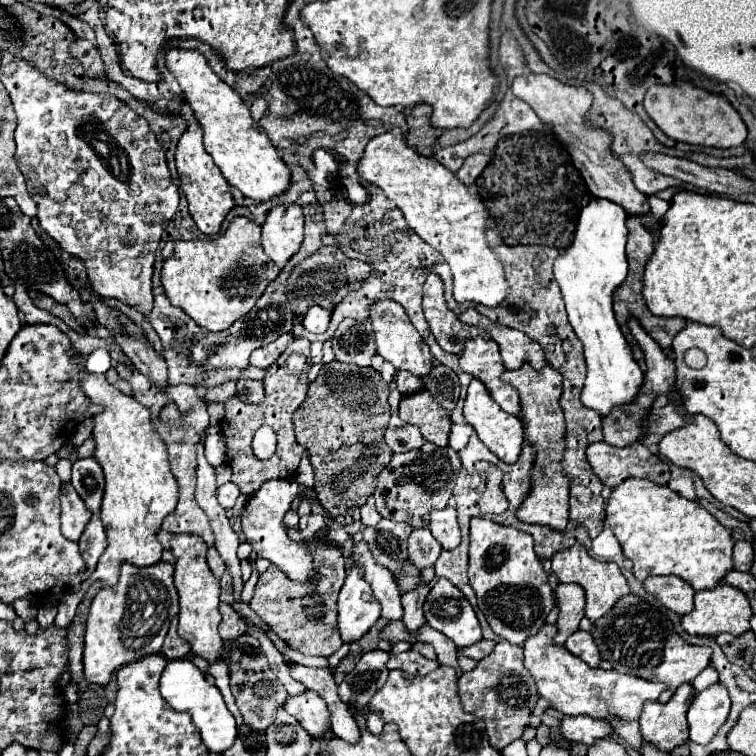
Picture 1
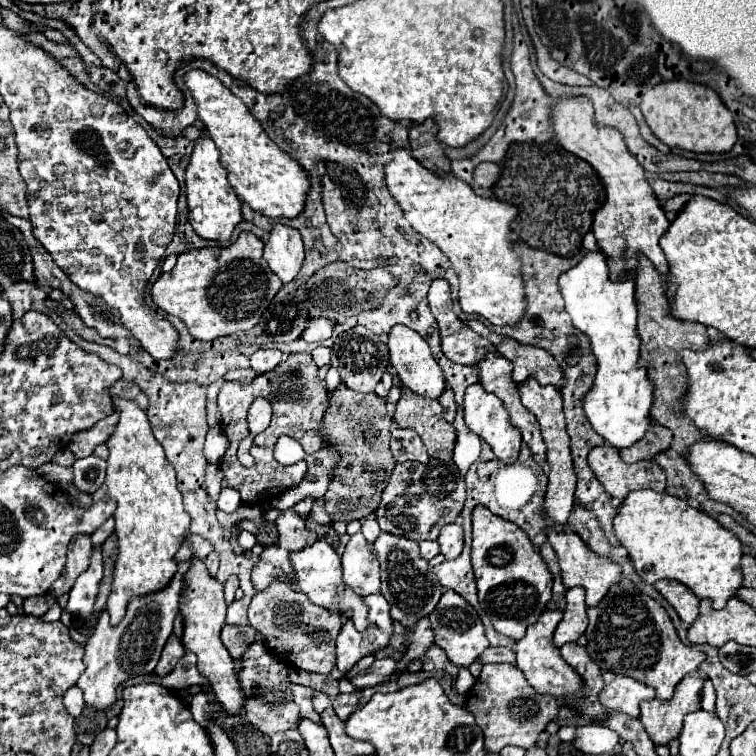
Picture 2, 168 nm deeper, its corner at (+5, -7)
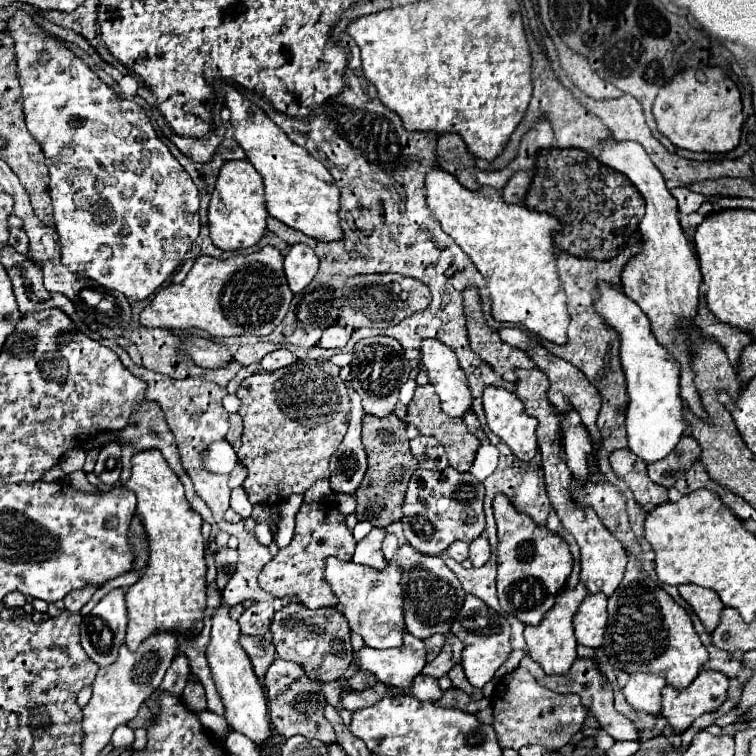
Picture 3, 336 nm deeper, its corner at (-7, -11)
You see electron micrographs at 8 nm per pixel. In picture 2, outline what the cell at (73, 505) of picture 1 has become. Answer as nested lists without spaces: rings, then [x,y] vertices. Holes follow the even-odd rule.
[[[76,535],[70,545],[68,545],[68,561],[66,567],[60,575],[60,579],[56,579],[56,583],[52,585],[50,593],[54,597],[68,593],[76,575],[80,575],[82,571],[88,569],[88,557],[90,557],[90,549],[92,549],[92,541],[88,535]]]

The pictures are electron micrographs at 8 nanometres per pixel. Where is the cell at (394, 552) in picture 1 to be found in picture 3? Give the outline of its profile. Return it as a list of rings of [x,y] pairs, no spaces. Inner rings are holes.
[[[402,545],[396,555],[396,563],[400,563],[404,571],[404,613],[406,613],[406,629],[418,639],[432,637],[434,633],[448,635],[454,619],[458,617],[466,593],[456,575],[446,567],[440,557],[430,557],[418,553],[410,545]]]

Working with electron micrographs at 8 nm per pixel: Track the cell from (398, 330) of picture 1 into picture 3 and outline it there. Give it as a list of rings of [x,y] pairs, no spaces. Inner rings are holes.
[[[436,339],[422,345],[422,367],[428,371],[430,383],[442,401],[442,411],[450,417],[464,417],[472,407],[468,377],[460,367],[456,353]]]

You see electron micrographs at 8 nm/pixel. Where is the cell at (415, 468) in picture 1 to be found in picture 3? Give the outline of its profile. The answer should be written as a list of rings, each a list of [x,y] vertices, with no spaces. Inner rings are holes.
[[[452,467],[444,471],[428,471],[416,469],[408,483],[406,501],[404,501],[404,535],[416,551],[424,551],[428,555],[438,555],[446,551],[454,541],[468,541],[482,535],[486,529],[484,509],[484,485],[472,473],[458,473]]]

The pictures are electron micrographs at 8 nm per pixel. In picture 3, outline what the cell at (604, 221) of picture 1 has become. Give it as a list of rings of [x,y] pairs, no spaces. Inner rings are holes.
[[[600,285],[596,311],[604,321],[620,333],[620,359],[628,383],[628,449],[646,463],[668,457],[682,439],[688,423],[684,419],[684,401],[680,399],[680,369],[672,353],[668,353],[654,337],[646,313],[632,303],[620,289]]]

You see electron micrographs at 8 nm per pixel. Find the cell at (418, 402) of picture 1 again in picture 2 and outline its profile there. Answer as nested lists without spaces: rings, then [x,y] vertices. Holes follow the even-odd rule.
[[[404,387],[402,397],[396,403],[394,421],[398,427],[414,429],[424,441],[430,457],[438,457],[442,461],[452,459],[456,431],[442,417],[442,405],[436,399],[416,395],[412,389]]]

